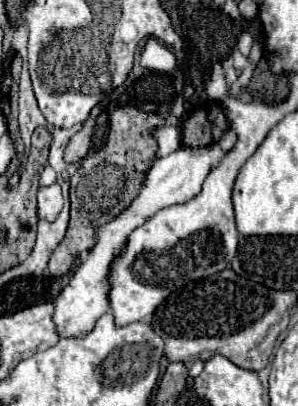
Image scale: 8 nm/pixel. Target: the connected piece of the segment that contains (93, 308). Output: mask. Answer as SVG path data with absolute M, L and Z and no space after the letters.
M217 144L207 146L207 148L181 146L177 152L165 156L165 158L159 158L151 166L151 170L145 176L145 182L139 188L139 194L131 202L131 206L127 206L127 210L123 210L113 220L101 224L95 230L97 242L89 250L87 260L79 264L73 278L69 280L69 284L63 288L59 298L53 302L55 304L53 320L57 324L59 336L85 336L95 326L97 318L103 316L105 312L109 312L111 284L107 280L111 274L111 266L119 260L121 252L125 250L131 230L143 226L143 222L147 222L147 218L155 216L161 208L167 208L173 204L183 204L183 202L189 202L191 198L195 198L201 192L201 184L203 184L205 176L209 174L211 168L215 168L221 162L223 156L225 156L225 152Z

